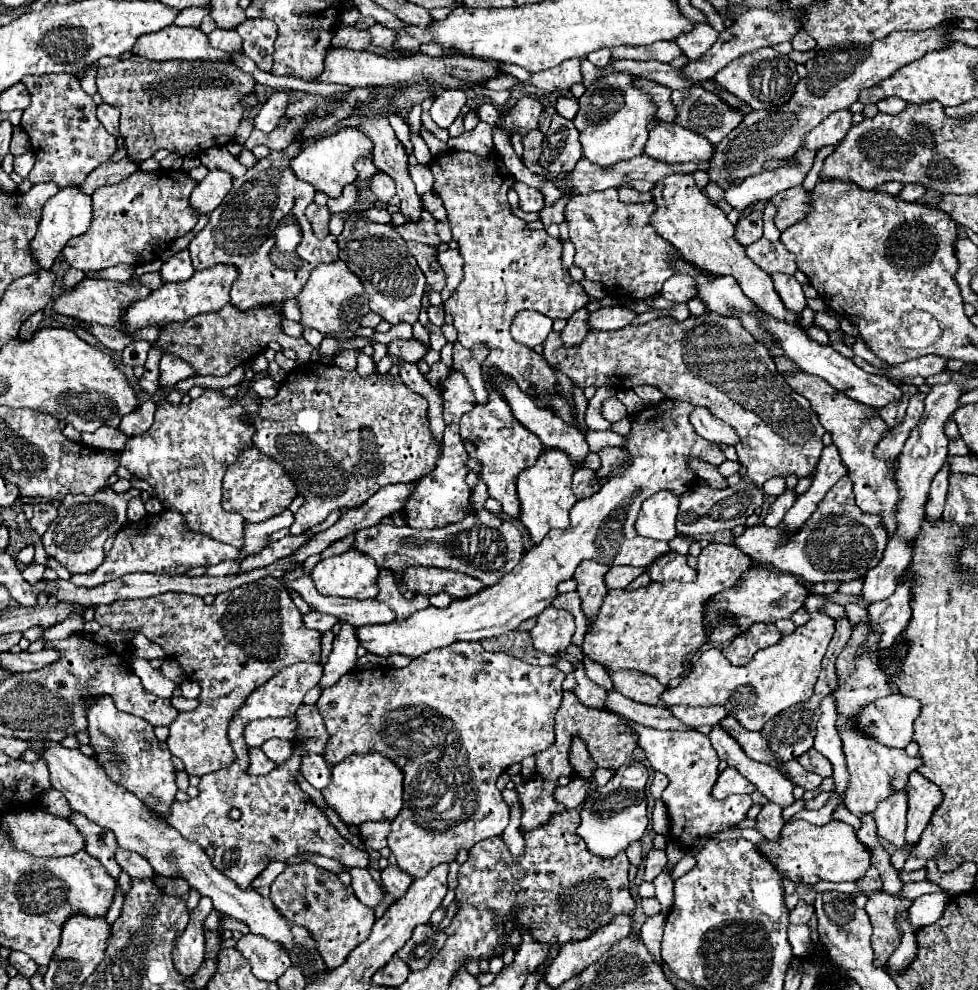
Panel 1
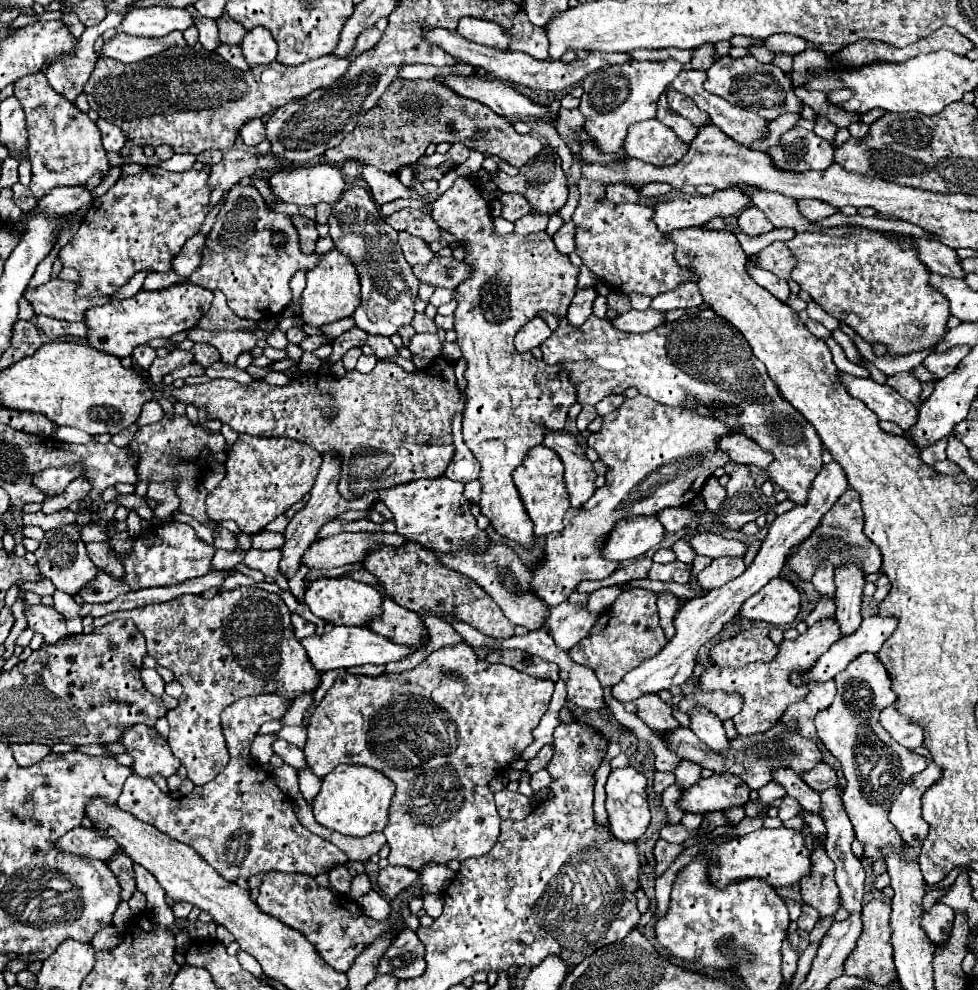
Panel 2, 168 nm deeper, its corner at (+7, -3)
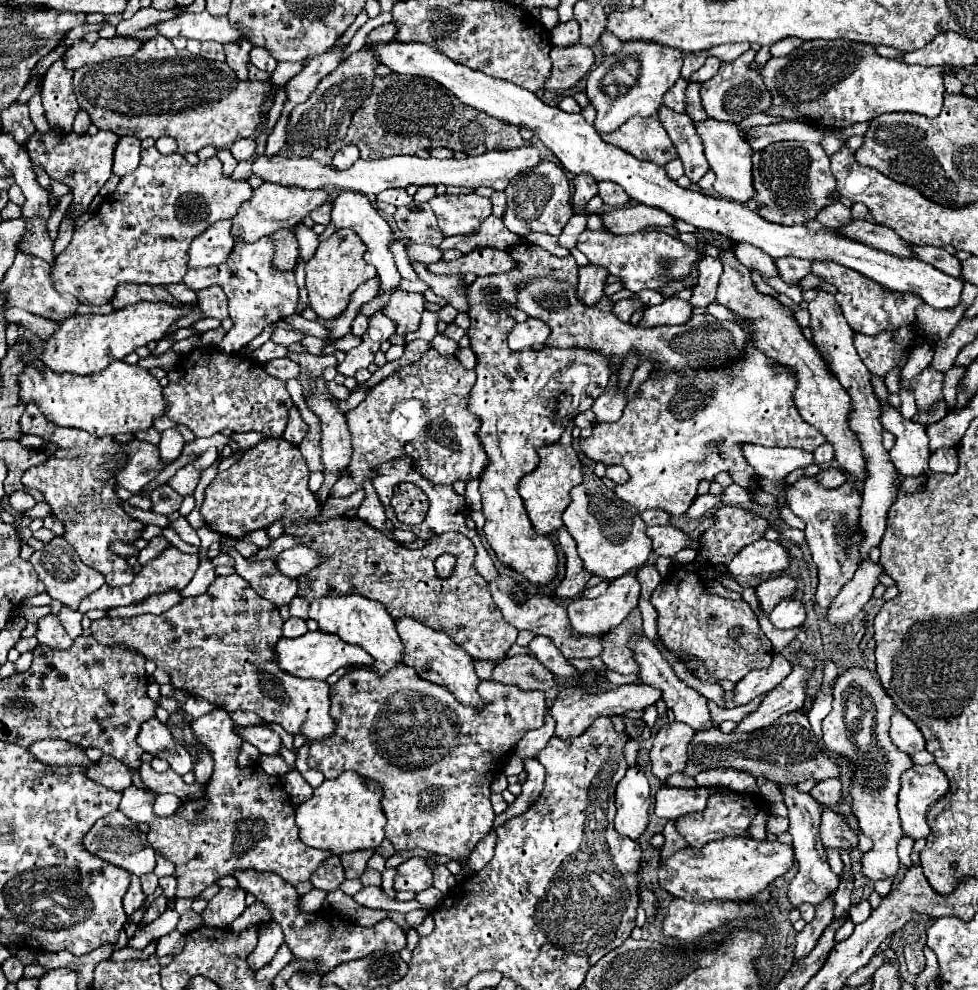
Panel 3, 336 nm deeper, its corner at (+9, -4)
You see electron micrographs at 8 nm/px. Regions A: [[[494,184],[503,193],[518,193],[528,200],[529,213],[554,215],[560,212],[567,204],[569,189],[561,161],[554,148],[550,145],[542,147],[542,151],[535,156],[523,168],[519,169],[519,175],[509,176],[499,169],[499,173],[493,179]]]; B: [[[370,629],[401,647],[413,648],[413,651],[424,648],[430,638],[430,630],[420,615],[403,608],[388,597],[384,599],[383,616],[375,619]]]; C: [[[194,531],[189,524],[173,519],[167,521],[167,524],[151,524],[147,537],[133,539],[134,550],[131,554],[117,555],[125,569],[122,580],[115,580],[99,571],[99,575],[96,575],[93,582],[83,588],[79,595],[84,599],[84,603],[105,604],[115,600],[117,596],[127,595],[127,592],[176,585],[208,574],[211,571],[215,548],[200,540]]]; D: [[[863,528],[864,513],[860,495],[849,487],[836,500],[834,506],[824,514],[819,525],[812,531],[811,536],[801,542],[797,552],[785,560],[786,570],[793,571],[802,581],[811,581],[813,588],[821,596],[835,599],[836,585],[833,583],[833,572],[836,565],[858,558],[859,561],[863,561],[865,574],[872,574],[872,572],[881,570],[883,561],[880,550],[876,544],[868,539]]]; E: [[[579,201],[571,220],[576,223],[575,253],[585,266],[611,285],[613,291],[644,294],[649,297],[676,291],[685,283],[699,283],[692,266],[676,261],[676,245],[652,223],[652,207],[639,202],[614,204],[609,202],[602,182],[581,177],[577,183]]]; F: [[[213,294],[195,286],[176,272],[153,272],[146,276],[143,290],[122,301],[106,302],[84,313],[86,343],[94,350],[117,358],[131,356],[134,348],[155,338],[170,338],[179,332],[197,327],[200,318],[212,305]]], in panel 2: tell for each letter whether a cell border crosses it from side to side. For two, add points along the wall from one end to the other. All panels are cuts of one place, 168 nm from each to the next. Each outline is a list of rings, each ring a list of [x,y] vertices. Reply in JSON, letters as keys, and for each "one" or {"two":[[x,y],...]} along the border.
{"A":"one","B":"one","C":"one","D":{"two":[[834,566],[830,562],[820,560],[812,572],[811,580]]},"E":"one","F":{"two":[[186,281],[159,290],[143,289]]}}

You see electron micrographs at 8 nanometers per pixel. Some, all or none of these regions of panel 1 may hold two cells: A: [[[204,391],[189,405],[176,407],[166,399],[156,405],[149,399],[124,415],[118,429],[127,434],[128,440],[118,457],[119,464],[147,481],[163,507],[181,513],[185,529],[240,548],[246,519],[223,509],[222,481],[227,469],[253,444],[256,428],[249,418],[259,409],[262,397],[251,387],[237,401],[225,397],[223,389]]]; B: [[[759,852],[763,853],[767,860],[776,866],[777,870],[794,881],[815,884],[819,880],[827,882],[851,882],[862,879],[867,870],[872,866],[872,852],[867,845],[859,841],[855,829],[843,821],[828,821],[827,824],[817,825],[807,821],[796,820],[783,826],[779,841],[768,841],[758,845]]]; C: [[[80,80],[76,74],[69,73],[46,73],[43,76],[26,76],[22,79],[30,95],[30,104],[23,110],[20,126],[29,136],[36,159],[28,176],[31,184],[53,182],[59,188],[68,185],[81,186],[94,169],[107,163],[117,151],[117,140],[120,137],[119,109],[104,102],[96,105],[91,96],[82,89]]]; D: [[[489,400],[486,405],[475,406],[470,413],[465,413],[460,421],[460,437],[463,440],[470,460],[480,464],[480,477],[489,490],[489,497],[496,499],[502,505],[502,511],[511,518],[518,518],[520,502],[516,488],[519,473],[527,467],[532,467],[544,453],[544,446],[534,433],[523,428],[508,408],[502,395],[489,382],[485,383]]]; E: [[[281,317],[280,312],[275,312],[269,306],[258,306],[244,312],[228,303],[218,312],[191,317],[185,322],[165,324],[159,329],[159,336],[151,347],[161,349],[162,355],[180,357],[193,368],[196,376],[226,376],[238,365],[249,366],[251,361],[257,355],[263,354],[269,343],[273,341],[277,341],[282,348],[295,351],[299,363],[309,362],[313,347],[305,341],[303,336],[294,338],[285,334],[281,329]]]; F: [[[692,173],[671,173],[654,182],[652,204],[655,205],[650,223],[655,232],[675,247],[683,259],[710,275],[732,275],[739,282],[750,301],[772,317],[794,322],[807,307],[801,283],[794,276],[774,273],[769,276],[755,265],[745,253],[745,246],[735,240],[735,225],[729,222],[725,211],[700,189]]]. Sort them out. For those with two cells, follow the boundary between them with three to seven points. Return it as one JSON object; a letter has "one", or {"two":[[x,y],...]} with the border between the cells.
{"A":{"two":[[157,405],[150,425],[143,432],[128,438]]},"B":"one","C":{"two":[[97,105],[95,107],[96,118],[117,138]]},"D":"one","E":"one","F":{"two":[[772,276],[771,280],[774,290],[779,299],[796,317]]}}

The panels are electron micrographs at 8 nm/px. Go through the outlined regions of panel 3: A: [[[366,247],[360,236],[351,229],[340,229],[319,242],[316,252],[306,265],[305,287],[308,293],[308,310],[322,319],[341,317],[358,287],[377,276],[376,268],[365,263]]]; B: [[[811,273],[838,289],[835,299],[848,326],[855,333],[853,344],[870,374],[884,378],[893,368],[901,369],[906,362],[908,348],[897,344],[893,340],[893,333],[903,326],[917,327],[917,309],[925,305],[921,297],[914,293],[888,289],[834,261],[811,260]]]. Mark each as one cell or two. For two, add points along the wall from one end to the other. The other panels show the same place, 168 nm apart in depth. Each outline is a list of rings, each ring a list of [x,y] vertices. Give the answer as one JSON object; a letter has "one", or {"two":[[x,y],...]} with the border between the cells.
{"A":"one","B":{"two":[[893,332],[885,330],[875,335],[867,335],[860,332],[855,334]]}}

